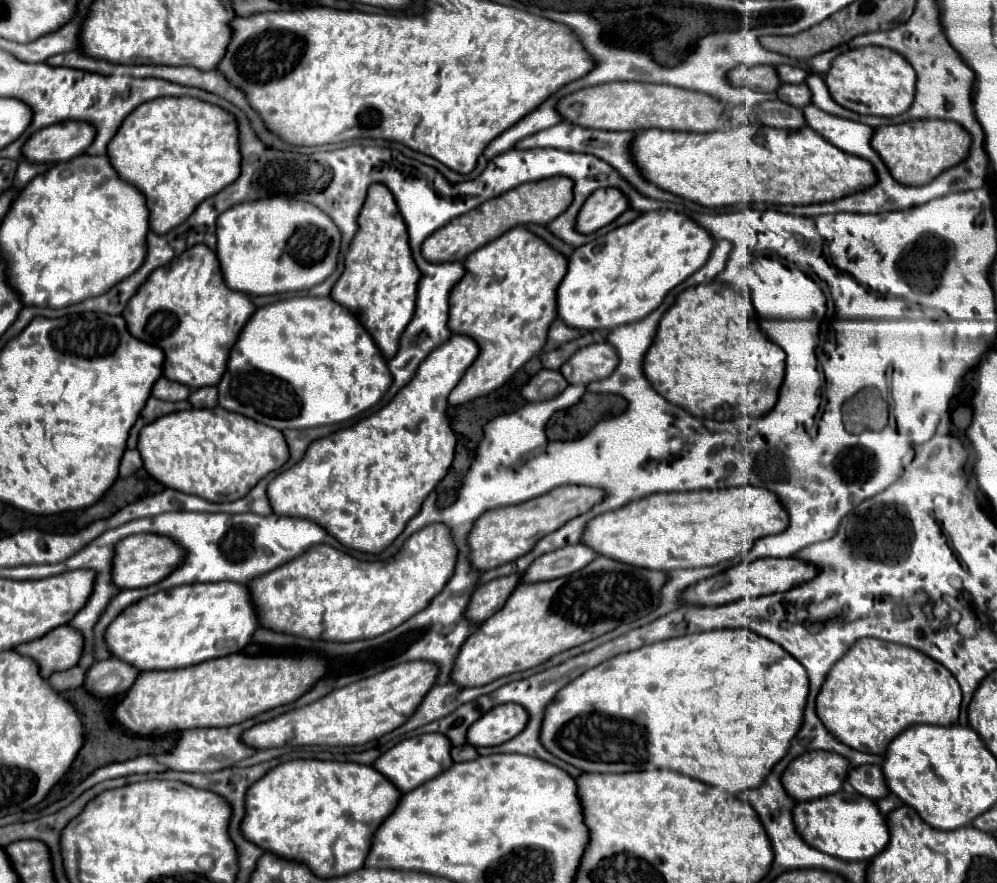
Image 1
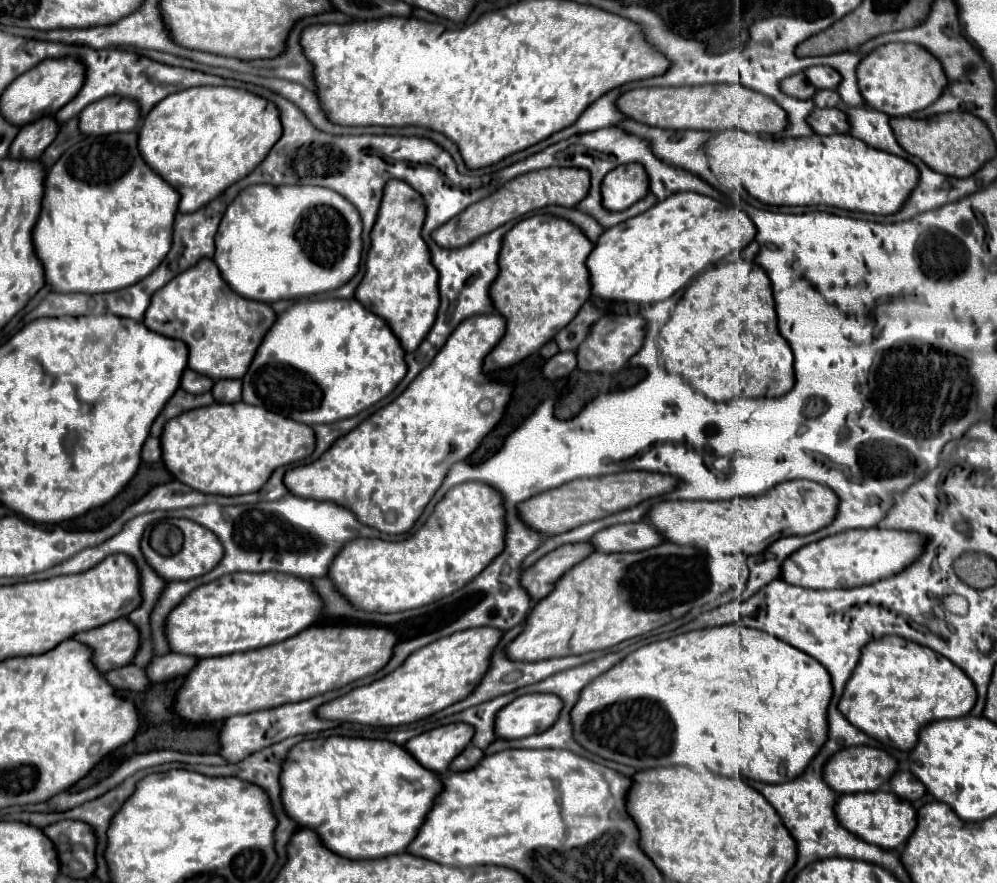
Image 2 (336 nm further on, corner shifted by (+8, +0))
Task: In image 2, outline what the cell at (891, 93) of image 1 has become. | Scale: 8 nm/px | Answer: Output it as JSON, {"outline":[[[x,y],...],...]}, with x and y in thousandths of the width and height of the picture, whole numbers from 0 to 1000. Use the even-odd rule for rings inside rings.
{"outline":[[[889,49],[871,60],[859,76],[861,101],[871,121],[889,126],[893,133],[913,130],[935,119],[949,99],[949,85],[941,67],[919,49]]]}

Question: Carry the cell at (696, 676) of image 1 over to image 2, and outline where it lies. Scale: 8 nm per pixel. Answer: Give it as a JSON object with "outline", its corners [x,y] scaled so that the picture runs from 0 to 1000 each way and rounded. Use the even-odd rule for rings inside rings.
{"outline":[[[734,706],[734,708],[722,708],[714,712],[684,717],[666,726],[646,730],[640,737],[632,740],[624,751],[618,751],[612,760],[608,760],[608,764],[602,764],[594,773],[590,773],[588,780],[584,780],[584,787],[580,789],[576,805],[572,805],[572,819],[576,823],[576,839],[580,839],[580,844],[584,844],[588,851],[604,860],[632,866],[638,871],[688,866],[694,871],[710,871],[724,880],[746,880],[746,882],[756,882],[764,887],[786,887],[800,880],[808,871],[812,860],[818,855],[818,851],[822,851],[822,846],[826,844],[828,826],[830,826],[828,803],[830,803],[832,789],[835,789],[832,764],[818,746],[814,746],[806,737],[766,715],[746,710],[744,706]]]}

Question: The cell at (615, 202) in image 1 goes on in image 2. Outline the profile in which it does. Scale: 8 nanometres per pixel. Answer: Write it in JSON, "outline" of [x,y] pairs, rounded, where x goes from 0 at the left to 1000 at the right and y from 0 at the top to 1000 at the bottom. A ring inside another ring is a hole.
{"outline":[[[632,185],[614,191],[604,205],[604,234],[626,239],[650,219],[650,198],[644,187]]]}

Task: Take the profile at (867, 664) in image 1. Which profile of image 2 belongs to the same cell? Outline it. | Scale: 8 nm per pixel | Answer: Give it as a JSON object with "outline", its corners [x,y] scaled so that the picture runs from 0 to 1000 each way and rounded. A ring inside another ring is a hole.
{"outline":[[[889,719],[869,728],[865,735],[863,749],[847,778],[841,803],[857,823],[883,839],[887,846],[909,851],[919,844],[925,823],[941,814],[967,812],[977,796],[977,773],[963,755],[957,755],[949,744],[927,730]]]}

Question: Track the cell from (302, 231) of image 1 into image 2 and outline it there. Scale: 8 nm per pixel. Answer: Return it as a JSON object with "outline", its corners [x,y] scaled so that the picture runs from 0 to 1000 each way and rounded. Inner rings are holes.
{"outline":[[[251,210],[227,237],[219,264],[215,298],[233,330],[255,341],[299,339],[343,325],[357,311],[363,291],[363,250],[353,230],[327,212],[313,210]]]}

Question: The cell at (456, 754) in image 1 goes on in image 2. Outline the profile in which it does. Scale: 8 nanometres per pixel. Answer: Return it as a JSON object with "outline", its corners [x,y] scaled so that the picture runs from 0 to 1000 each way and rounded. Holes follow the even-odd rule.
{"outline":[[[469,844],[451,866],[451,873],[467,873],[467,871],[473,871],[481,860],[485,857],[483,848],[475,846],[475,844]]]}

